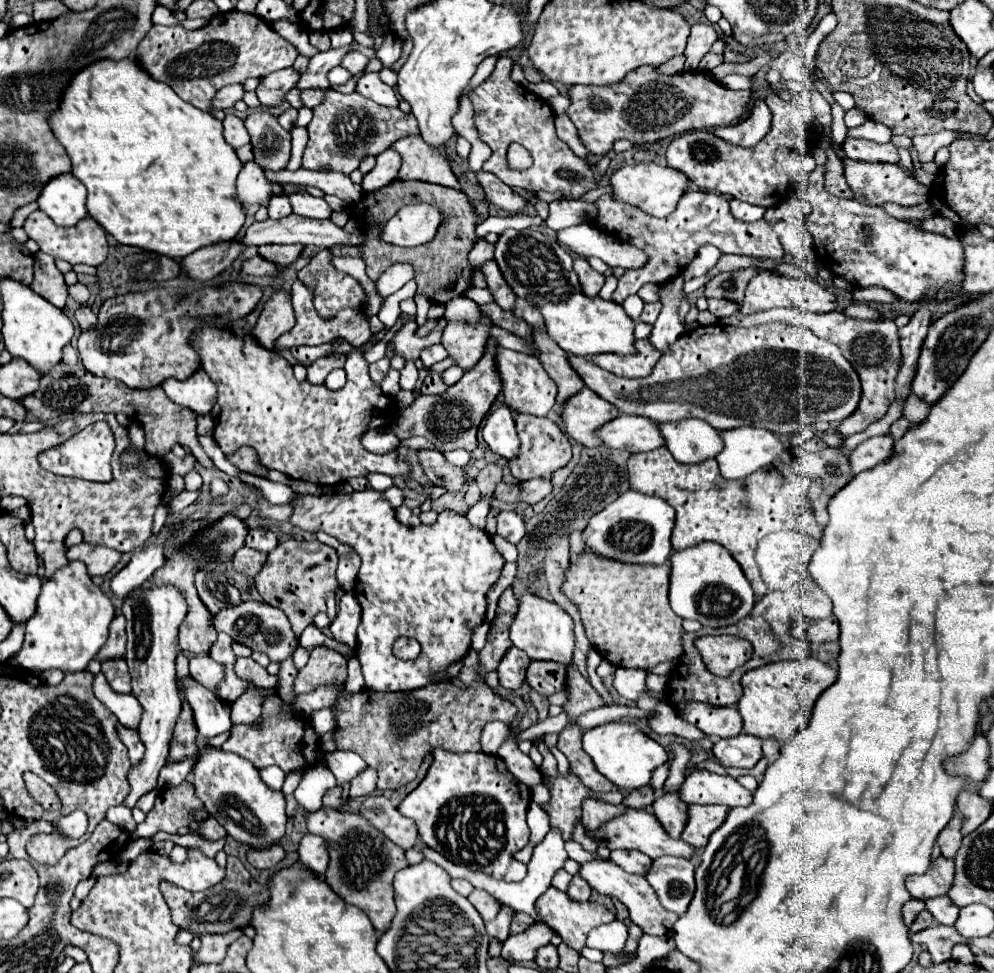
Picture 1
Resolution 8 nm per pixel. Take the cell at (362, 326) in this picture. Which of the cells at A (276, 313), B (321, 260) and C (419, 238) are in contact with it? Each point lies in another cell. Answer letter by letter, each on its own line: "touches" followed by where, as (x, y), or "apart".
A: touches (292, 325)
B: touches (315, 306)
C: apart

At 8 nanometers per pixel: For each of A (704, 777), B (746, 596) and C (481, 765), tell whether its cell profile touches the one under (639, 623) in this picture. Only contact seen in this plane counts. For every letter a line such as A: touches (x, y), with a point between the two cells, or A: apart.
A: apart
B: touches (668, 593)
C: apart

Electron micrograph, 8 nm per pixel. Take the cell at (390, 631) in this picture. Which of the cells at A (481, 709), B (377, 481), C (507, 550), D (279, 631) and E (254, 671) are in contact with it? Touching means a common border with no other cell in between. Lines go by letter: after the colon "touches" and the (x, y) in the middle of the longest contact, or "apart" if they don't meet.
A: touches (398, 691)
B: touches (375, 488)
C: touches (497, 549)
D: apart
E: apart

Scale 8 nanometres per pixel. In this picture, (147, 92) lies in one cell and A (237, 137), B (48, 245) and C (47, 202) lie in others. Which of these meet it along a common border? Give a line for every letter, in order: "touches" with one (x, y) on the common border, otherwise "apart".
A: touches (225, 138)
B: touches (99, 225)
C: touches (86, 191)

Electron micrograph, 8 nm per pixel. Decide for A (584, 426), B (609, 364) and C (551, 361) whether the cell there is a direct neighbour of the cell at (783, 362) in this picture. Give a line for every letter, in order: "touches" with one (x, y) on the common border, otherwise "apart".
A: touches (603, 398)
B: touches (620, 375)
C: touches (575, 371)

